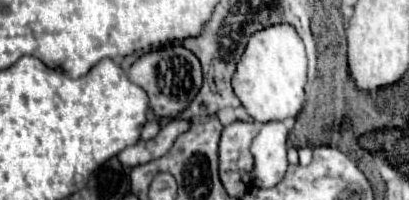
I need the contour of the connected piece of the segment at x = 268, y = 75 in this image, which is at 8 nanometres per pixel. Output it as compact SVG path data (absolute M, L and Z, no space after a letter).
M278 23L274 27L264 27L250 35L242 59L234 71L232 87L236 97L242 101L250 117L260 123L284 121L296 117L304 105L304 85L306 85L306 51L300 35L290 23Z

